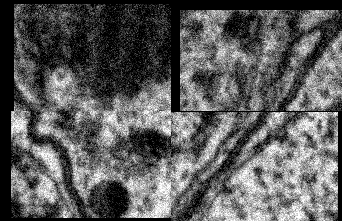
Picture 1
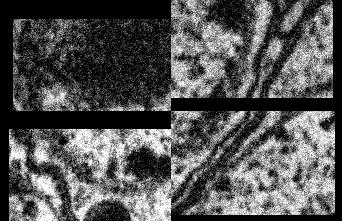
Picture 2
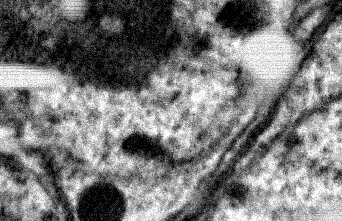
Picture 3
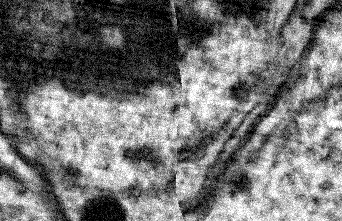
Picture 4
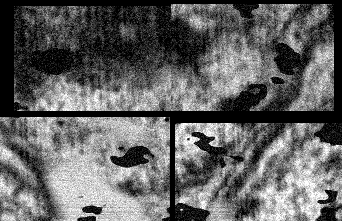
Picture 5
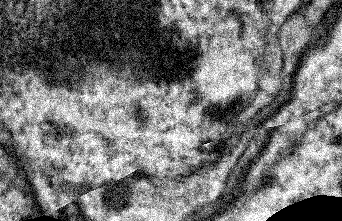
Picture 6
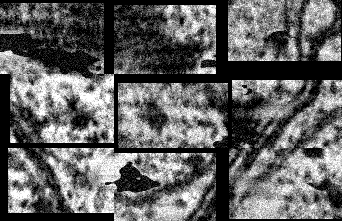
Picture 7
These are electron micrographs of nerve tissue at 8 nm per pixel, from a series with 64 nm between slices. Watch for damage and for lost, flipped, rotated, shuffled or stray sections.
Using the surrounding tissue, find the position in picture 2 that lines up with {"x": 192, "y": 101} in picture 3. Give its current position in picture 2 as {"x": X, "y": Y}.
{"x": 185, "y": 88}

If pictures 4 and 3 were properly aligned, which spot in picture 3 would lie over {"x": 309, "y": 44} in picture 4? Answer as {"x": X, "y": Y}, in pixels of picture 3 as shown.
{"x": 310, "y": 55}

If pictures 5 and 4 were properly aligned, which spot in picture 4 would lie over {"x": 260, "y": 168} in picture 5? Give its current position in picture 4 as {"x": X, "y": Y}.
{"x": 255, "y": 145}

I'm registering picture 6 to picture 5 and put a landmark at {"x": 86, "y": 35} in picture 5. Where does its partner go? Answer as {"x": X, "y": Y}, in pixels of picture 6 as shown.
{"x": 56, "y": 36}

